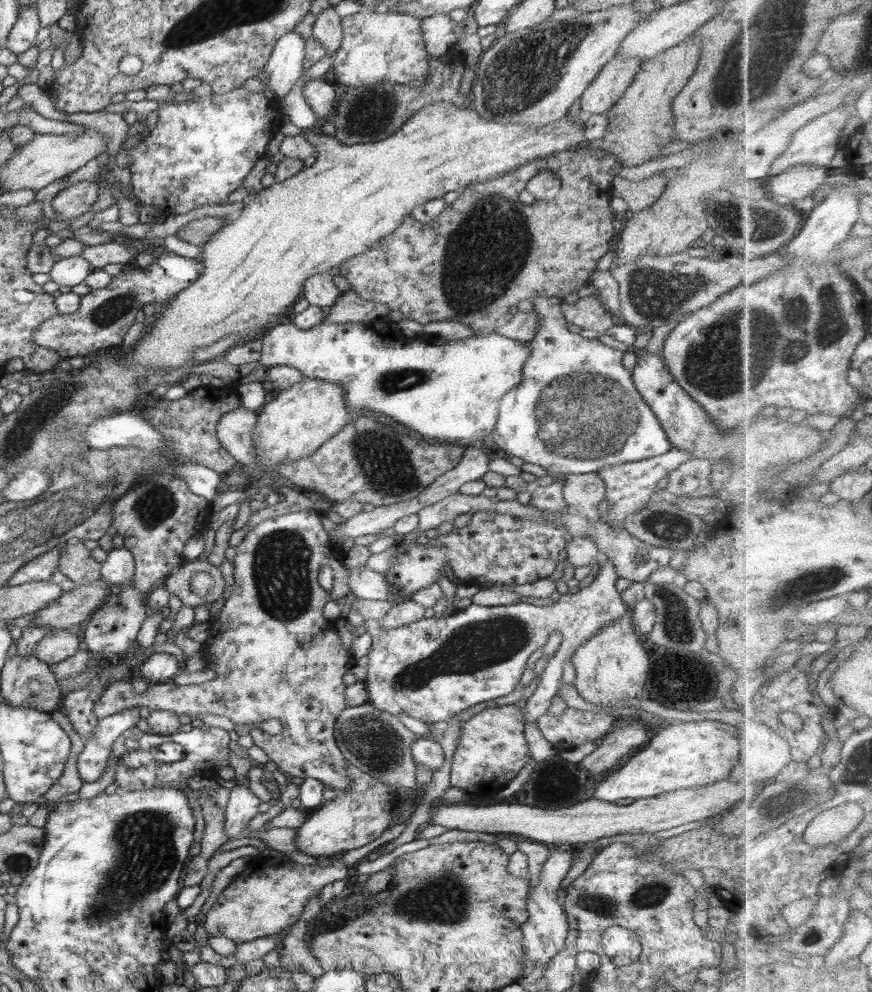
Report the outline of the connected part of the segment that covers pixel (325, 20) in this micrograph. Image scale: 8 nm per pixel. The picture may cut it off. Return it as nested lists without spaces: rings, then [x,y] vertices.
[[[331,5],[315,18],[312,38],[318,40],[318,43],[326,48],[328,56],[333,56],[342,43],[341,17],[336,13],[335,6]]]

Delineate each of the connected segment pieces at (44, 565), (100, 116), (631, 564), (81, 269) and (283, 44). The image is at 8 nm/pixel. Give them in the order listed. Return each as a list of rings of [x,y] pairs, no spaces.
[[[65,544],[56,546],[51,552],[38,556],[35,560],[22,566],[8,581],[8,586],[24,584],[35,580],[50,581],[52,574],[59,566],[60,552],[63,552]]]
[[[98,111],[93,113],[78,112],[65,114],[70,123],[94,128],[104,134],[105,153],[108,156],[118,153],[126,141],[126,134],[130,125],[122,118],[122,114],[115,112]]]
[[[571,511],[557,518],[561,520],[563,526],[567,528],[573,538],[590,538],[592,536],[594,543],[602,555],[606,556],[616,566],[618,576],[627,578],[632,582],[646,581],[646,578],[650,574],[664,566],[668,566],[671,557],[675,554],[671,549],[646,544],[646,542],[642,542],[640,539],[631,536],[625,529],[614,529],[602,518],[592,523],[583,515],[575,514]]]
[[[78,255],[56,260],[49,275],[60,287],[74,287],[83,284],[93,270],[92,265]]]
[[[298,32],[278,38],[263,70],[277,97],[288,95],[305,74],[306,42]]]

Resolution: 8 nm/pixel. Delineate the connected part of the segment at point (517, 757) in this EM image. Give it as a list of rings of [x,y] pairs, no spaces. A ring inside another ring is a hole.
[[[506,704],[495,707],[487,707],[471,718],[467,718],[460,726],[460,741],[452,756],[452,771],[450,774],[450,786],[457,786],[470,793],[485,786],[506,785],[518,772],[530,762],[530,749],[524,734],[525,720],[517,704]]]

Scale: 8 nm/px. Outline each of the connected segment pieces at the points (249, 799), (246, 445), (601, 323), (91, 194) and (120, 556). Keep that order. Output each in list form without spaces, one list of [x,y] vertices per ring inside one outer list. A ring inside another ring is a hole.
[[[246,782],[236,784],[230,790],[230,796],[225,808],[226,835],[228,840],[243,837],[244,828],[258,814],[258,806],[262,802],[247,786]]]
[[[246,407],[227,412],[216,426],[216,437],[222,446],[237,460],[238,466],[260,466],[254,453],[252,432],[258,422],[257,412]]]
[[[597,295],[586,296],[574,302],[574,304],[563,303],[561,311],[568,325],[572,329],[595,330],[599,334],[599,339],[606,346],[617,348],[621,351],[635,351],[633,346],[624,344],[606,333],[608,328],[618,324],[612,313],[600,303]]]
[[[82,180],[68,185],[61,190],[51,201],[58,222],[72,222],[76,216],[91,210],[94,202],[98,200],[98,184],[96,181]]]
[[[113,548],[101,563],[102,579],[111,586],[128,585],[135,574],[133,555],[125,548]]]

